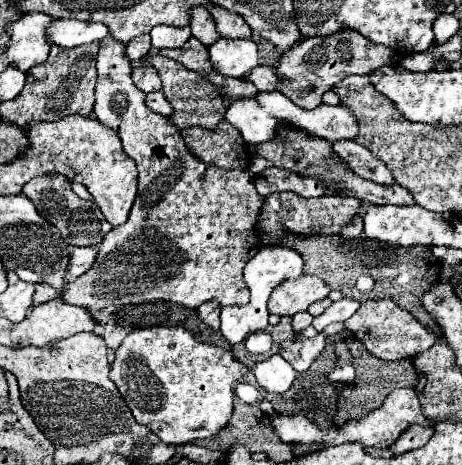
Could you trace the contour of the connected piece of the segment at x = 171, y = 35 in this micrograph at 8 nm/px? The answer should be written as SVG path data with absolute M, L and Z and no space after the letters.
M164 24L157 25L151 30L152 47L162 48L178 48L183 46L191 37L189 26L176 28Z

